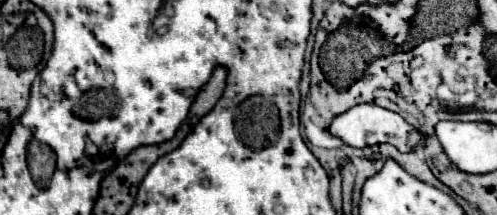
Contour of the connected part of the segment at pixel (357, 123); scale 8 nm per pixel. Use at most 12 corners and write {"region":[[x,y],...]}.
{"region":[[360,104],[329,131],[344,144],[412,152],[415,129],[400,114]]}

